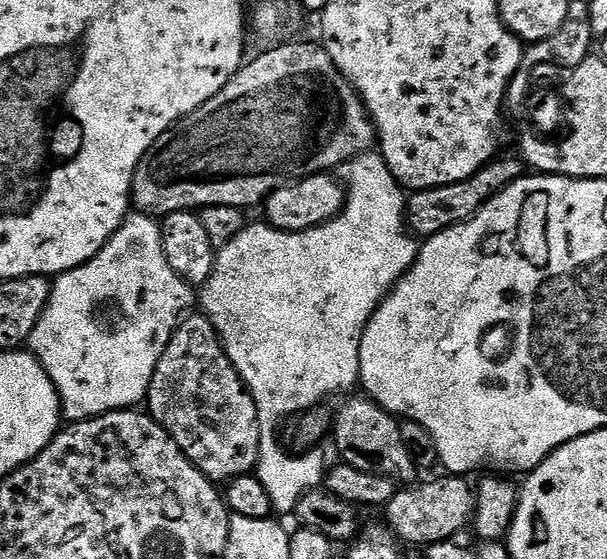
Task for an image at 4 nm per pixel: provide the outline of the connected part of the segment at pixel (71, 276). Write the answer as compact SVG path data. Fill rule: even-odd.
M139 212L129 213L124 223L118 228L118 232L114 232L112 239L102 248L102 252L98 252L98 256L94 256L78 268L68 270L64 274L55 275L50 300L46 304L34 332L28 337L26 346L31 354L40 361L42 368L46 368L46 372L60 397L60 408L63 417L69 423L84 422L88 418L97 418L103 414L109 414L111 410L127 410L139 407L148 397L148 389L150 388L150 380L154 376L154 368L158 368L158 360L162 360L162 352L166 348L166 344L170 344L170 336L176 331L181 318L189 313L190 307L188 305L194 302L193 287L180 278L178 272L167 262L160 228L161 223L149 215Z

